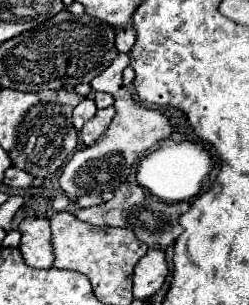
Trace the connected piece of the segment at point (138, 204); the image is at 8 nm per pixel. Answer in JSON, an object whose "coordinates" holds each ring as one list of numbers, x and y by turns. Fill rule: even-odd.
{"coordinates":[[122,183,116,189,114,199,110,199,110,201,106,201,102,205,90,207,90,209,76,209,74,217,84,221,84,223,88,223,88,225,94,225,94,227,126,227,126,229,132,229,134,235,140,241,144,241,146,245,160,245,162,249,166,249,182,233,182,227,180,227,178,219,188,209,190,209,188,201,162,203,162,201,158,201,154,197,144,197,142,187,130,185,130,183]]}

